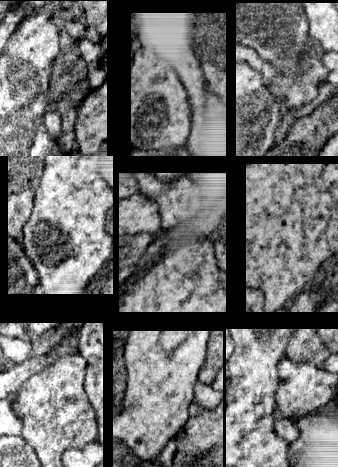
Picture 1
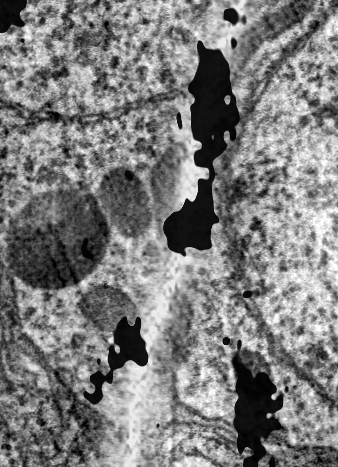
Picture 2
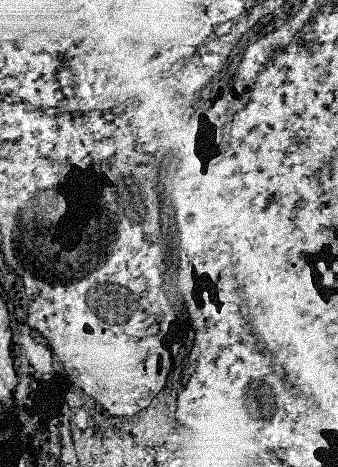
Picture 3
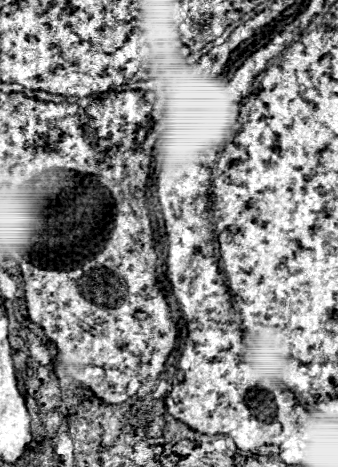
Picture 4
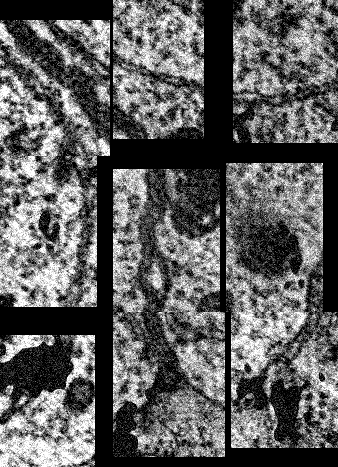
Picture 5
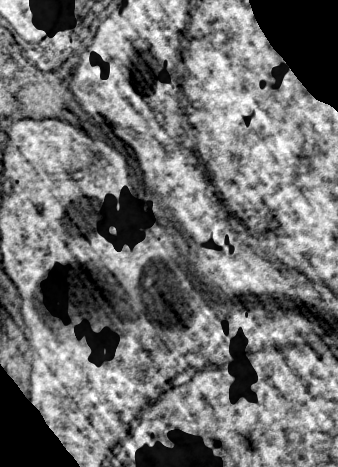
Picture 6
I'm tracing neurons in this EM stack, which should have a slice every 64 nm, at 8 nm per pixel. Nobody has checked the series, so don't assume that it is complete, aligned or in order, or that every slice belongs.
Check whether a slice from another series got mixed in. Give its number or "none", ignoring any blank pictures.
1

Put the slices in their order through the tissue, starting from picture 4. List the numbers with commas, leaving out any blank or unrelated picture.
4, 3, 2, 6, 5

